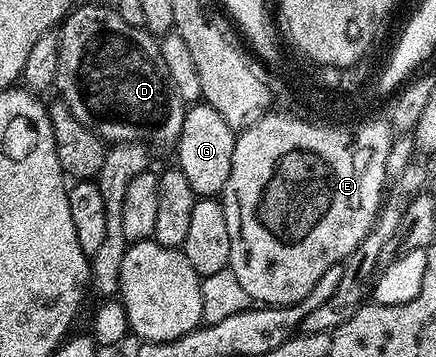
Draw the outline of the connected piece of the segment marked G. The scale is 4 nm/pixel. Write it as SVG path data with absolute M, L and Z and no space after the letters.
M206 102L191 104L185 110L182 121L182 133L176 139L174 152L178 169L186 173L186 181L190 181L190 189L198 197L216 197L223 192L226 181L230 181L230 165L234 161L234 145L237 132L226 125L222 113Z

